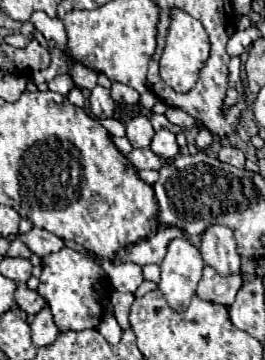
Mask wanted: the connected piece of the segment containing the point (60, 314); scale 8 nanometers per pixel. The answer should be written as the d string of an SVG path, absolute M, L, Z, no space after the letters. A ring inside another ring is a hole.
M64 246L60 252L42 258L42 276L40 276L38 292L46 298L46 302L50 300L50 310L60 332L68 332L68 330L82 332L82 330L94 330L100 318L104 316L104 304L100 304L98 320L94 306L94 300L100 300L102 290L106 288L104 282L106 282L106 272L92 258L92 254Z

